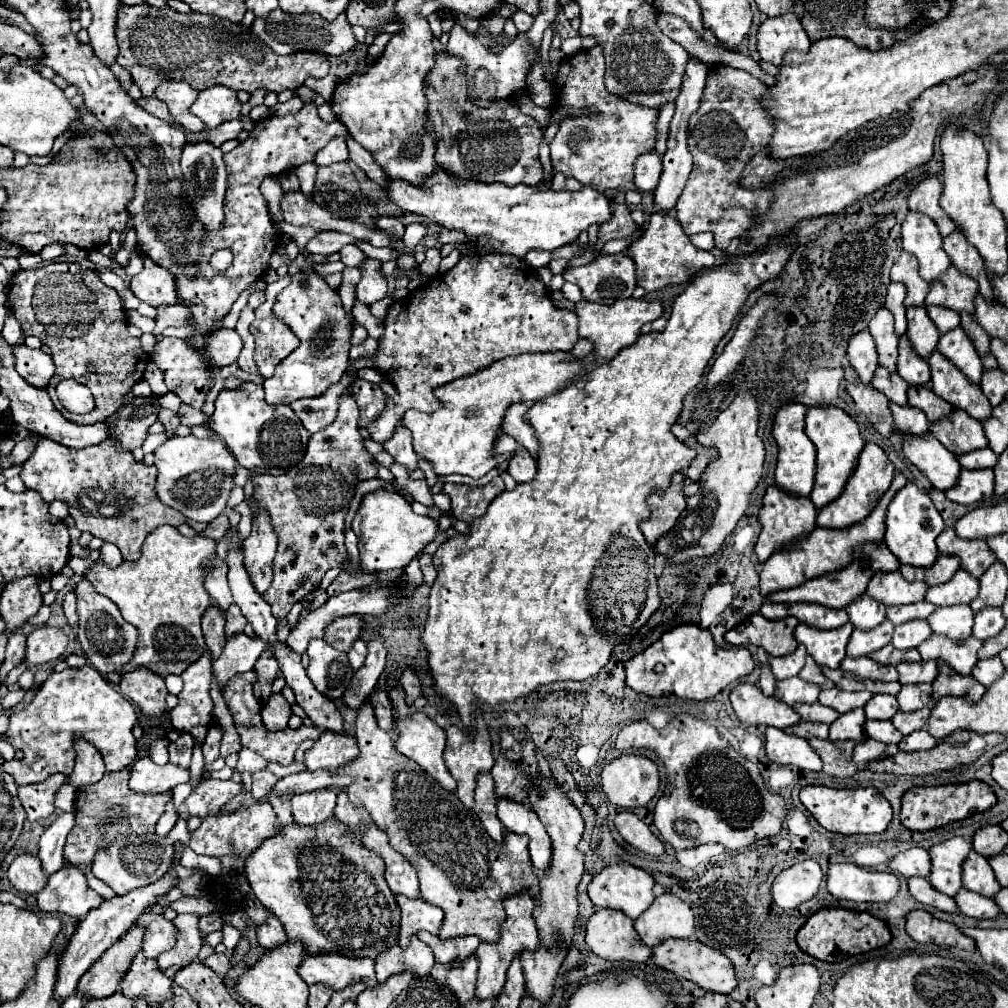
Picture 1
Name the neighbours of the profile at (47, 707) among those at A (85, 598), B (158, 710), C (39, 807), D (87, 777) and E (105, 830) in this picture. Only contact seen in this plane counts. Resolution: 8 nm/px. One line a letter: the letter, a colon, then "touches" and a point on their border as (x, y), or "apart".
A: touches (96, 669)
B: touches (129, 701)
C: touches (45, 778)
D: touches (92, 744)
E: touches (118, 769)

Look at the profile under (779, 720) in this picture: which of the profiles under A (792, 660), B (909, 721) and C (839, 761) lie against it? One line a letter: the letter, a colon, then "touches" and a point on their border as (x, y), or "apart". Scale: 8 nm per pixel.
A: apart
B: apart
C: apart

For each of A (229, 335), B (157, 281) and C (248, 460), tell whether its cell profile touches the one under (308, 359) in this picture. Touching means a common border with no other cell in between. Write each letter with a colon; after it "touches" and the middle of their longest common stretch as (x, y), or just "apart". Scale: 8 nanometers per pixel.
A: apart
B: apart
C: touches (267, 402)

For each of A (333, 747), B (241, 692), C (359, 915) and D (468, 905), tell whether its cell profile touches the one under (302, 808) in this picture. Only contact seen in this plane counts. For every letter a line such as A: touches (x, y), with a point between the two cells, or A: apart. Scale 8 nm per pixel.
A: apart
B: apart
C: touches (312, 825)
D: touches (315, 790)

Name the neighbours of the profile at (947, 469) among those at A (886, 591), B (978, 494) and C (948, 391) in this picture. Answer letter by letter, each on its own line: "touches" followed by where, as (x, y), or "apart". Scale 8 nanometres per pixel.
A: apart
B: touches (957, 482)
C: apart

